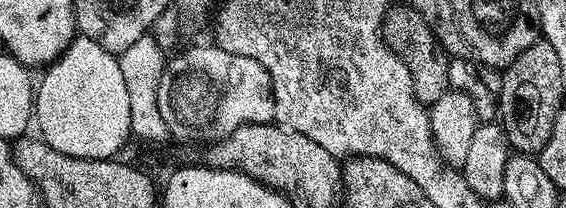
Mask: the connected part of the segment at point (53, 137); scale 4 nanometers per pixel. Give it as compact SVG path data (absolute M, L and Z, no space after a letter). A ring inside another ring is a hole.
M79 34L71 41L62 55L46 70L33 98L33 120L40 139L47 145L70 157L86 160L112 159L119 154L127 138L132 135L129 114L129 97L121 73L118 57L87 36Z

